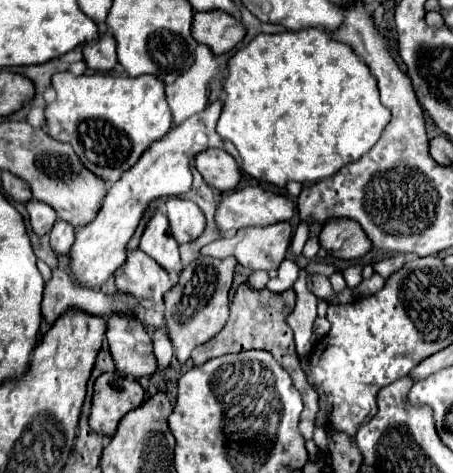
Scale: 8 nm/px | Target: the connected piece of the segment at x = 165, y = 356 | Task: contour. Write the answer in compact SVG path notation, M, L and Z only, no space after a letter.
M155 336L153 338L155 346L155 358L157 358L157 370L165 370L169 366L169 360L173 356L173 346L167 336Z

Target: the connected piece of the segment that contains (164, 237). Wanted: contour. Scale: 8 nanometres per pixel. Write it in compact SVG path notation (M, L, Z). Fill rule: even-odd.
M157 208L151 220L147 222L139 248L145 254L149 254L153 260L157 260L165 270L175 270L177 274L183 270L183 264L179 258L179 244L171 236L167 216L161 208Z

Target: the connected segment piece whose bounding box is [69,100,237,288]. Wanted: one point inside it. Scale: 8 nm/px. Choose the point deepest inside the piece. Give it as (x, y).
(99, 249)

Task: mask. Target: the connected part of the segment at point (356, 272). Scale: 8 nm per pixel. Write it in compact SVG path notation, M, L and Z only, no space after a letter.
M357 264L357 266L349 266L347 270L343 270L343 278L345 278L345 282L347 282L347 288L351 288L351 290L355 290L359 284L361 284L361 264Z

